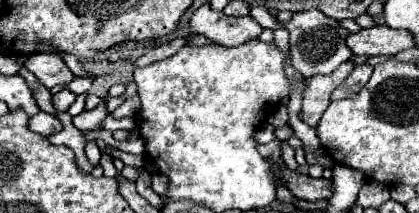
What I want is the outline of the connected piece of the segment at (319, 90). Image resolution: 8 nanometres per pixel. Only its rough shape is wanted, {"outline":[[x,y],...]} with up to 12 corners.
{"outline":[[348,60],[328,76],[312,76],[304,90],[302,120],[316,128],[330,94],[352,72]]}

